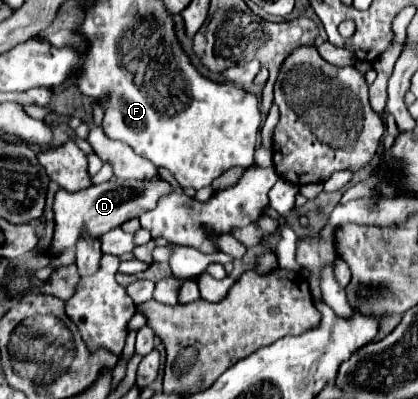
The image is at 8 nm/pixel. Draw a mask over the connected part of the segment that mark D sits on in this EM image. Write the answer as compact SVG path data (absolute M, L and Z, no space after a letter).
M156 175L150 181L120 181L120 179L112 177L110 181L106 181L102 185L92 185L84 191L76 191L76 193L68 193L68 191L60 189L56 193L56 201L54 201L54 213L56 213L54 249L64 251L64 249L74 247L74 243L82 235L82 229L86 229L88 235L104 235L110 229L116 229L122 223L154 209L158 199L172 191L174 191L174 187L160 175Z

